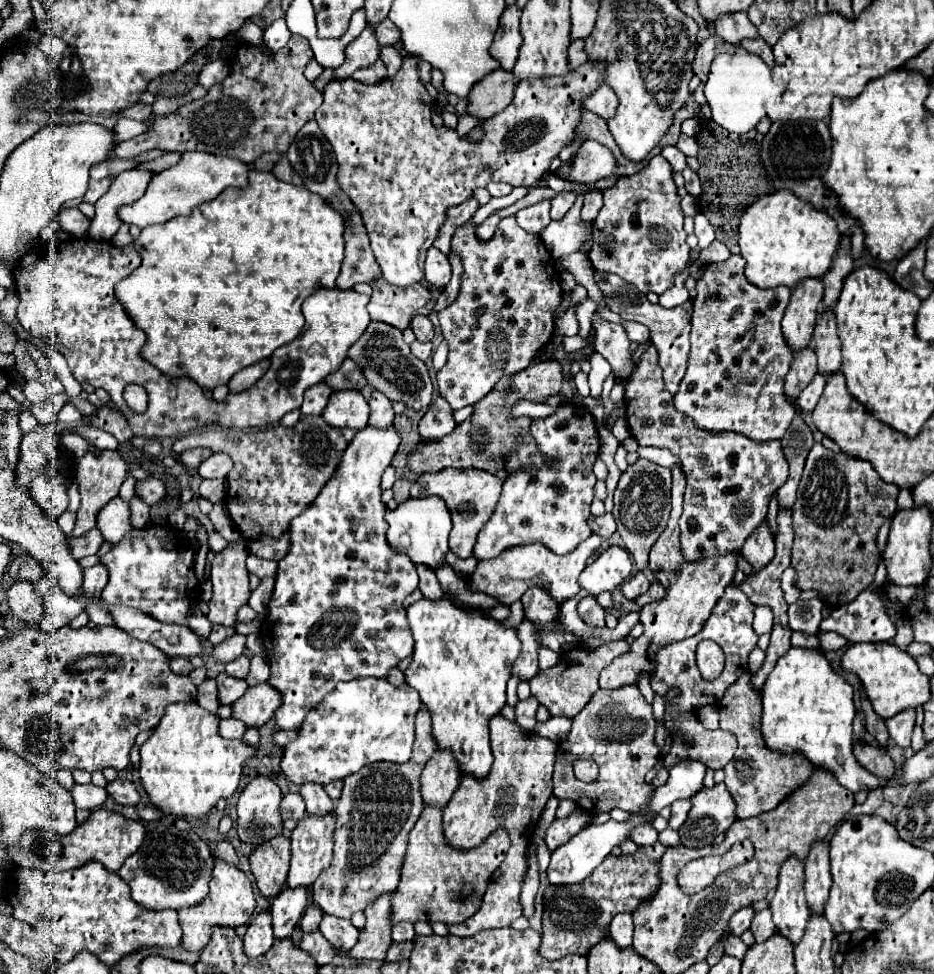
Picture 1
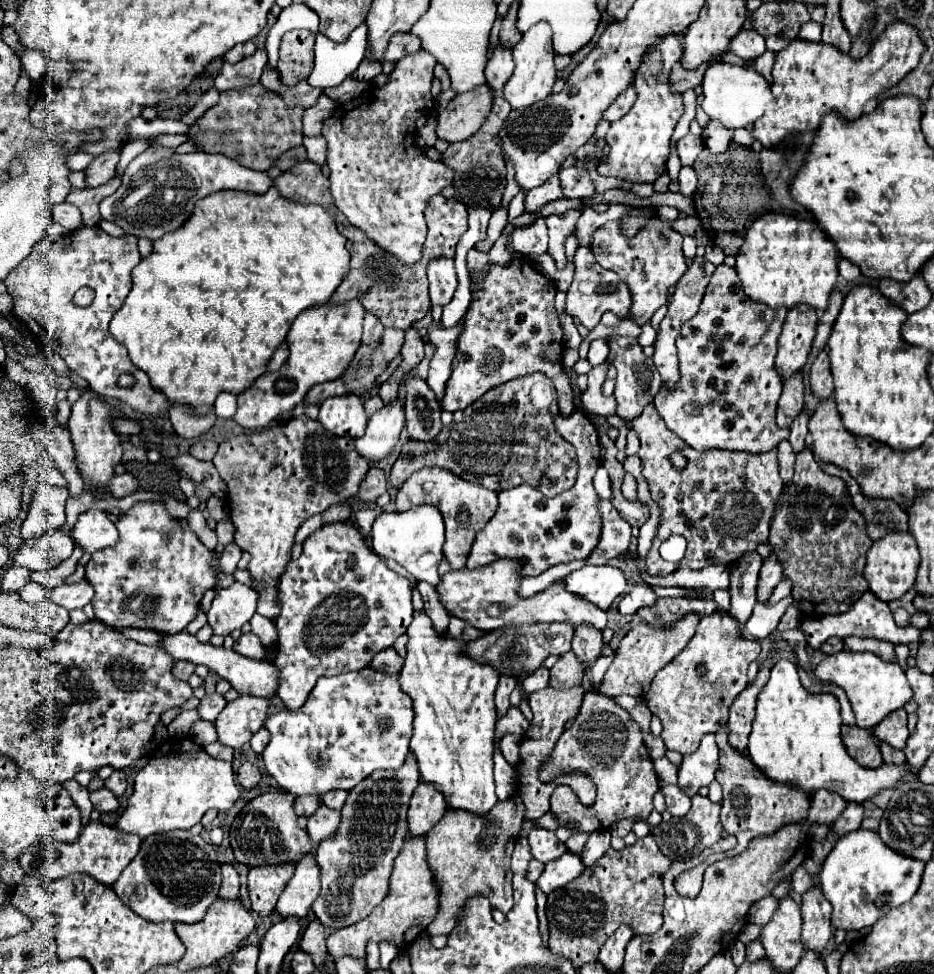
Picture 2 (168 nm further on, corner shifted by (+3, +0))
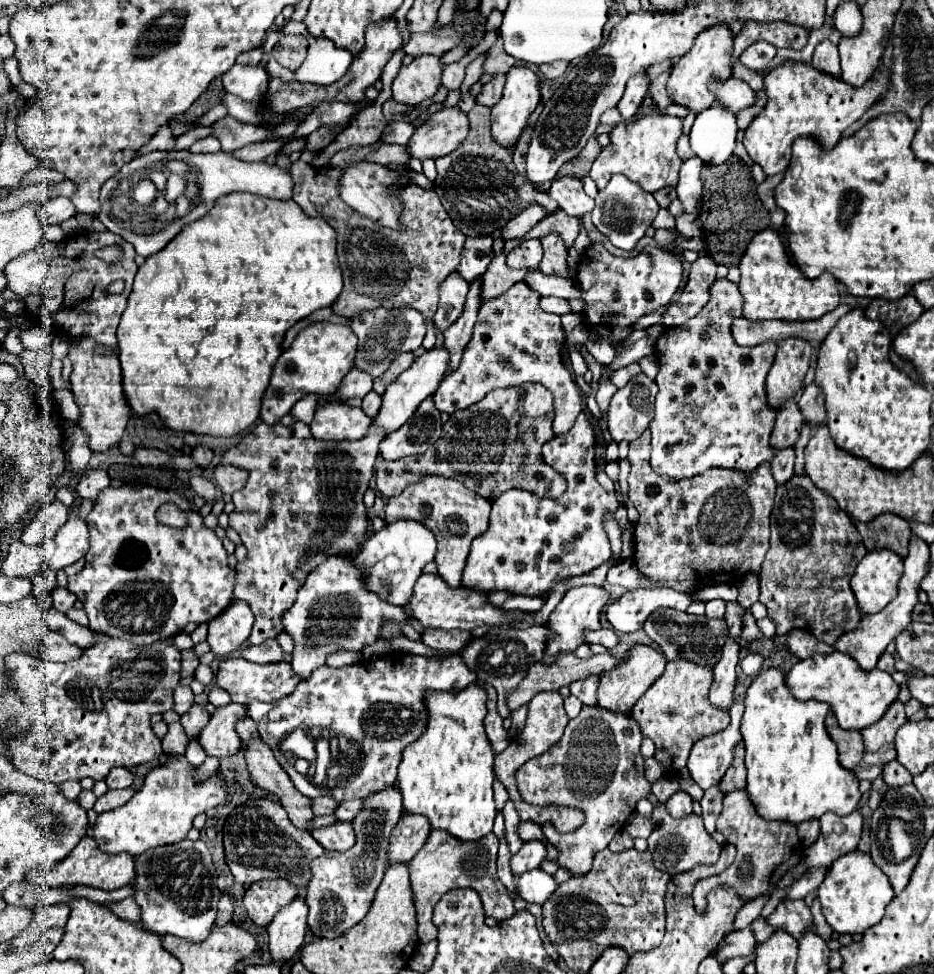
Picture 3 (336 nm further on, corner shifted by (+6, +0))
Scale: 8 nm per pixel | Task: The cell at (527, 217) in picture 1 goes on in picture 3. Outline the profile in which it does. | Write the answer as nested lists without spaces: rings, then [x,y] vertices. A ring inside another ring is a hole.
[[[525,239],[513,251],[507,253],[507,267],[511,269],[537,269],[543,251],[539,239]]]

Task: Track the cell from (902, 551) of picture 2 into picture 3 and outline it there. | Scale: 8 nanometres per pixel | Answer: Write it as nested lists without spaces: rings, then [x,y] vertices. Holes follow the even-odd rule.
[[[889,549],[867,553],[859,561],[859,567],[855,569],[855,573],[851,577],[851,591],[855,593],[855,601],[859,603],[859,609],[863,611],[863,615],[877,613],[895,599],[897,583],[901,579],[901,573],[903,573],[903,559]]]

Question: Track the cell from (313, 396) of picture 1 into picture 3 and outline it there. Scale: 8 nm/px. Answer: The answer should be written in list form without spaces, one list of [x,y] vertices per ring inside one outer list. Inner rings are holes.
[[[353,367],[345,375],[345,379],[343,379],[337,395],[341,399],[349,399],[349,397],[361,397],[363,399],[371,389],[373,389],[373,377],[367,375],[365,371],[359,371],[357,367]]]

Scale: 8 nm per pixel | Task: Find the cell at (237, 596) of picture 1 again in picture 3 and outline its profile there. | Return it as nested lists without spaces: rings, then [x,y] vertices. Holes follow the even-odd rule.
[[[233,601],[227,611],[209,621],[207,643],[211,653],[219,659],[235,653],[247,641],[253,627],[253,613],[247,603]]]

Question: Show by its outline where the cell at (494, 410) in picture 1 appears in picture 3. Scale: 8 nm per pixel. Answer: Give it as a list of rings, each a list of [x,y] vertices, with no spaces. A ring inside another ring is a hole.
[[[523,383],[511,389],[495,389],[487,395],[487,399],[481,399],[479,403],[475,403],[475,407],[467,407],[467,411],[455,411],[449,417],[449,421],[443,425],[443,435],[423,455],[419,457],[409,455],[399,461],[383,461],[375,471],[377,491],[381,493],[381,497],[389,499],[389,497],[399,495],[399,491],[409,487],[411,483],[417,483],[419,479],[423,479],[423,475],[439,475],[447,479],[457,479],[467,489],[475,491],[487,501],[497,499],[501,493],[509,489],[523,489],[539,497],[555,499],[565,493],[567,481],[541,457],[541,447],[555,437],[551,429],[553,417],[555,417],[553,395],[539,383]]]

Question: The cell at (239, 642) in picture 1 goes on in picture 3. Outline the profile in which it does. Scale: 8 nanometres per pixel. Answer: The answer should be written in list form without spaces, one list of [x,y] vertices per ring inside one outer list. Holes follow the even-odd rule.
[[[267,639],[263,645],[247,645],[241,655],[253,663],[279,663],[285,659],[285,653],[275,639]]]

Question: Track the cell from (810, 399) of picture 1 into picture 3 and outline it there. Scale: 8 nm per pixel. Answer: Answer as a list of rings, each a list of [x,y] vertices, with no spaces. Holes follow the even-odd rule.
[[[791,447],[779,451],[773,457],[771,471],[773,471],[773,477],[775,477],[777,485],[783,485],[783,483],[787,483],[787,479],[793,477],[793,461],[795,461],[795,451]]]

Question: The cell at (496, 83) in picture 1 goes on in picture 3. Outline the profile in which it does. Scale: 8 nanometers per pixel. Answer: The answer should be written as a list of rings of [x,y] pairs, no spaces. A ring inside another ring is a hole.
[[[447,107],[411,135],[405,149],[411,159],[439,159],[449,155],[469,133],[469,121],[459,107]]]

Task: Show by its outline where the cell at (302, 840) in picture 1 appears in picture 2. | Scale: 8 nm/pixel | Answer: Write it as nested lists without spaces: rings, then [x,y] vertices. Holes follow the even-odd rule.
[[[314,853],[302,855],[302,859],[298,859],[296,863],[292,879],[288,881],[288,885],[284,887],[278,899],[276,913],[296,915],[304,919],[310,911],[310,905],[318,897],[318,891],[320,891],[320,871],[318,871],[316,857]]]

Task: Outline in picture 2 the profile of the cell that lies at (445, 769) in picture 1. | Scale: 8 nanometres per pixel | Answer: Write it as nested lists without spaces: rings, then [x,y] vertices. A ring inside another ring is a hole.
[[[420,781],[408,809],[408,835],[426,835],[440,821],[446,809],[446,799],[442,799],[430,783]]]

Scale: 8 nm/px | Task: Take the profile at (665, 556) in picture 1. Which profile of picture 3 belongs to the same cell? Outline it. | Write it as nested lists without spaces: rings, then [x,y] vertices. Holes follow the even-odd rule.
[[[635,645],[629,651],[629,657],[623,659],[623,663],[619,663],[615,669],[611,669],[609,673],[605,673],[599,681],[599,689],[597,689],[597,705],[613,711],[613,713],[629,713],[633,709],[633,705],[637,703],[637,699],[663,675],[665,669],[665,657],[653,649],[653,647],[645,647],[645,645]]]

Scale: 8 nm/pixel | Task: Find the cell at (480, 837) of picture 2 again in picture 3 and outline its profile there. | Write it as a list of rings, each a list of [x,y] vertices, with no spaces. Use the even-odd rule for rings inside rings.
[[[431,831],[427,843],[407,865],[411,891],[413,891],[413,903],[417,909],[417,925],[419,925],[421,943],[429,943],[435,939],[435,925],[431,921],[433,905],[447,891],[453,891],[453,889],[477,891],[481,897],[485,915],[495,917],[497,921],[505,921],[515,913],[515,907],[507,889],[497,877],[497,847],[499,847],[499,841],[495,839],[493,833],[475,843],[459,843],[445,831]]]

